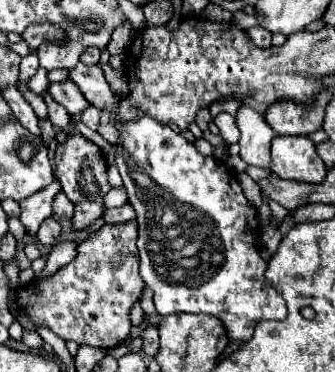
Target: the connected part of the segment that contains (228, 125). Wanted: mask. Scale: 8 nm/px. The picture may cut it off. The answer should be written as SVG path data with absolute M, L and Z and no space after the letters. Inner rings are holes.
M220 113L220 115L214 117L214 123L216 123L216 127L220 129L220 135L222 135L222 139L224 139L226 143L234 143L234 141L240 139L240 131L238 131L236 121L234 121L232 115Z

